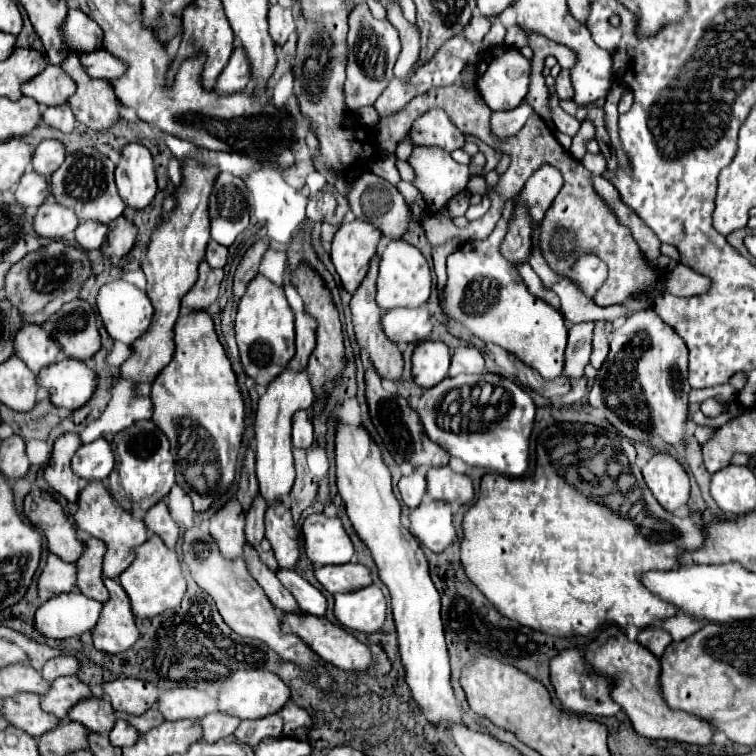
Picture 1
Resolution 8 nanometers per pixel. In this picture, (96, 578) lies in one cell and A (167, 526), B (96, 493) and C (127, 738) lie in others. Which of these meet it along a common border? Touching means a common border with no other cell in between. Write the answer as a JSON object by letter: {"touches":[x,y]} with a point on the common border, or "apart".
{"A":"apart","B":{"touches":[104,553]},"C":"apart"}

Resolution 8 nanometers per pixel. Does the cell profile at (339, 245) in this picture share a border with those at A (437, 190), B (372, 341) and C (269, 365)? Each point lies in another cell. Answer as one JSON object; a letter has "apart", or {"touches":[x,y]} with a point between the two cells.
{"A":"apart","B":{"touches":[366,275]},"C":"apart"}

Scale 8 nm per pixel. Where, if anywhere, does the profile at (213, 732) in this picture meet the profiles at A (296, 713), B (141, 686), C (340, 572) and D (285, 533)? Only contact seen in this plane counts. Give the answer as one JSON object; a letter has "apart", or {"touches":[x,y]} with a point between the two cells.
{"A":"apart","B":"apart","C":"apart","D":"apart"}

